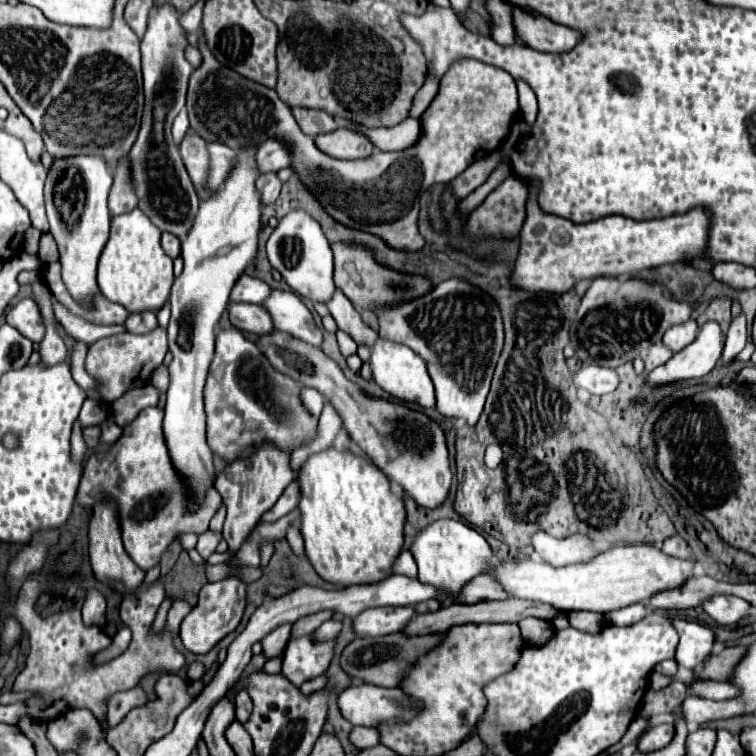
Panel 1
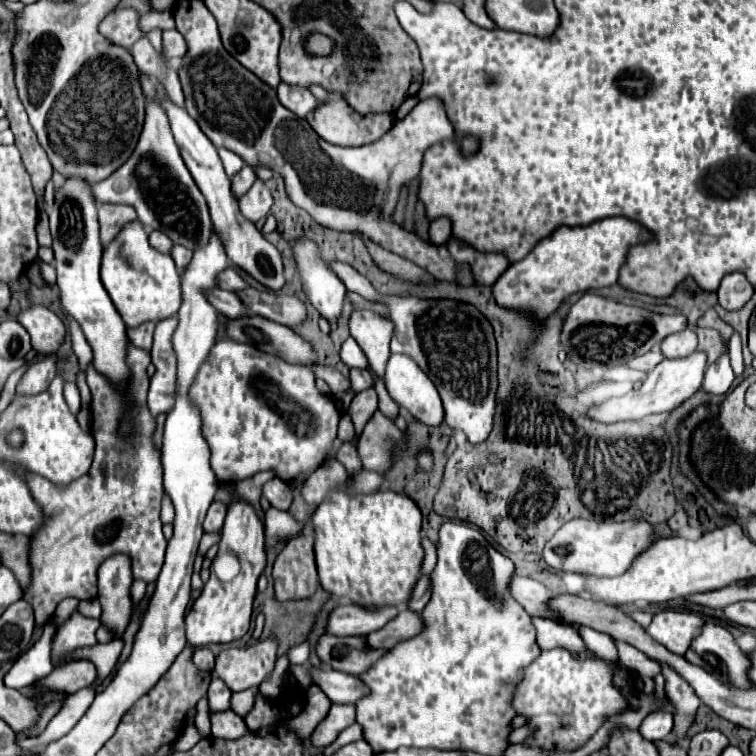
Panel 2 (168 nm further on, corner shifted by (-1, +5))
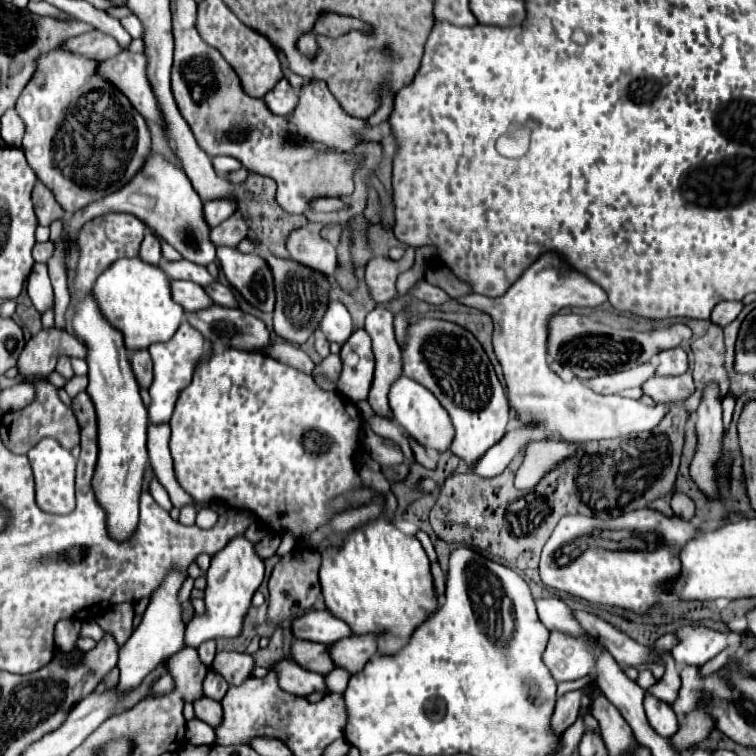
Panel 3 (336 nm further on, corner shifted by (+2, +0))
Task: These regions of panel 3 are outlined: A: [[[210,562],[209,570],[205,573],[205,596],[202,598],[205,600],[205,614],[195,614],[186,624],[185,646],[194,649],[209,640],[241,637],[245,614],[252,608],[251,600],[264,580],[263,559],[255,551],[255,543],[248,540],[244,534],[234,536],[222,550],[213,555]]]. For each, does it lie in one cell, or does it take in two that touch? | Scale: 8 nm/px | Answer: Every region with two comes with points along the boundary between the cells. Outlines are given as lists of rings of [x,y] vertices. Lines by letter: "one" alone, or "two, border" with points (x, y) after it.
A: one

